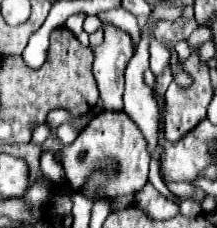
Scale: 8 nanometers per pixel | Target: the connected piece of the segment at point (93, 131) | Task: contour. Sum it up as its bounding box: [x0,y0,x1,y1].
[40,111,150,198]

